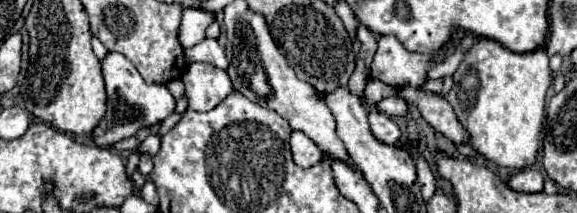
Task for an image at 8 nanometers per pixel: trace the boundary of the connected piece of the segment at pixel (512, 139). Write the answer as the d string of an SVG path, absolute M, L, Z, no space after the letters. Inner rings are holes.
M480 37L456 69L454 87L446 95L446 101L454 107L460 123L470 133L470 145L480 155L502 167L526 169L538 155L546 91L550 85L552 71L544 47L530 53L514 53L498 41Z

